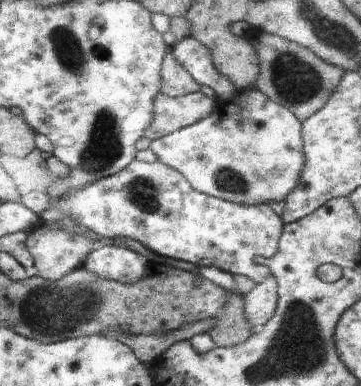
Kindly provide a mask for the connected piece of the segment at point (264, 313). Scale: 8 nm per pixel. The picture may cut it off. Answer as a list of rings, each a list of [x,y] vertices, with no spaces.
[[[270,276],[259,283],[242,297],[244,315],[249,326],[261,328],[265,326],[275,314],[278,305],[278,285]]]

